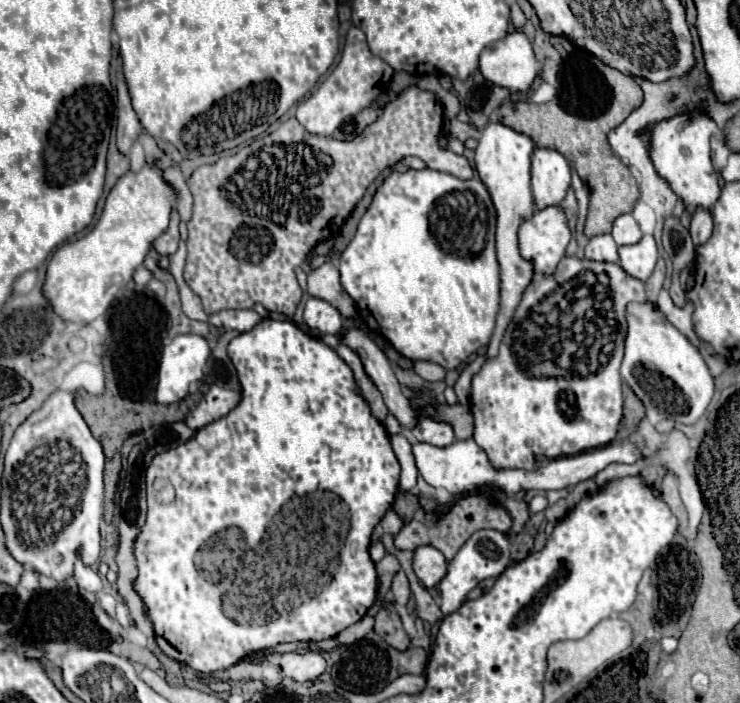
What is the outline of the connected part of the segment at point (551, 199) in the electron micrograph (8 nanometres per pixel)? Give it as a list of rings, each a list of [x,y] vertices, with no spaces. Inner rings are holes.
[[[536,148],[532,156],[532,190],[538,210],[558,206],[570,188],[568,160],[548,148]]]

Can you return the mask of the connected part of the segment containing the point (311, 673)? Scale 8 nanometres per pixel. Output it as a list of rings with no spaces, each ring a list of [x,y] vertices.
[[[316,650],[288,652],[282,654],[280,668],[286,678],[292,678],[296,682],[308,682],[308,680],[316,680],[326,670],[326,660]]]

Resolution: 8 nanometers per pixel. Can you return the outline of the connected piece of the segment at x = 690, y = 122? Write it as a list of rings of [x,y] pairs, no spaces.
[[[698,108],[696,112],[698,118],[680,114],[648,126],[648,156],[654,164],[654,170],[668,182],[670,190],[684,202],[688,212],[696,212],[698,208],[710,210],[720,196],[718,176],[710,160],[710,136],[718,132],[718,126],[704,108]]]

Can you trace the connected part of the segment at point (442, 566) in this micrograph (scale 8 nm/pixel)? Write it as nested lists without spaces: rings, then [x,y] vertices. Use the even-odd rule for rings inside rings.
[[[422,546],[414,552],[414,572],[426,588],[434,588],[446,576],[448,564],[440,550]]]

